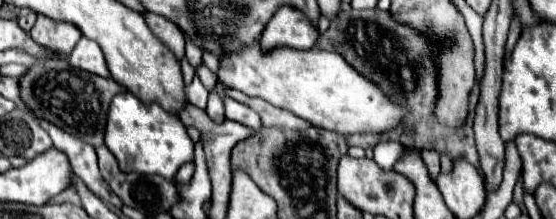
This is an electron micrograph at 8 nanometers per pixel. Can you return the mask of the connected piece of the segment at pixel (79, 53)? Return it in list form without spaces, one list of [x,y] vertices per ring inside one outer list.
[[[80,38],[80,42],[76,44],[76,48],[72,50],[68,62],[70,62],[70,66],[74,66],[74,68],[90,70],[92,74],[102,74],[102,76],[108,78],[106,60],[104,60],[104,56],[102,56],[100,46],[98,46],[94,40]]]

